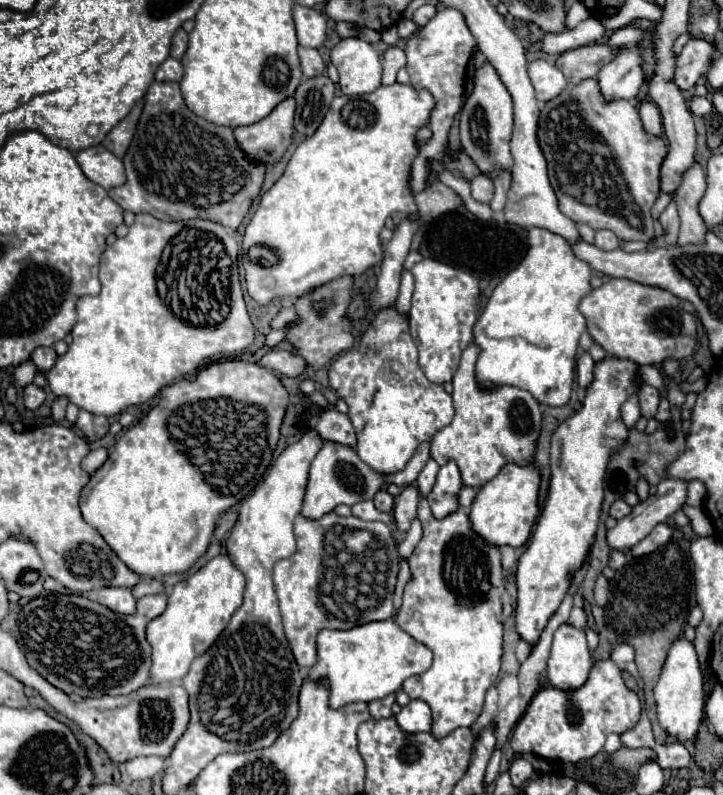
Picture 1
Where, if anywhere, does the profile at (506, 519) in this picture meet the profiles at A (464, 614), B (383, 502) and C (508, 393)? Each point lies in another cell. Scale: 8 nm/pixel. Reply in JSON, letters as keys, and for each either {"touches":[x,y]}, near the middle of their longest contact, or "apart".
{"A":{"touches":[480,534]},"B":"apart","C":{"touches":[501,469]}}

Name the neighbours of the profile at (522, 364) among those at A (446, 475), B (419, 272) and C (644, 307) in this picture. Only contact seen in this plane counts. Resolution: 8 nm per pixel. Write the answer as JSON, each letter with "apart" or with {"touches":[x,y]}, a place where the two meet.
{"A":"apart","B":{"touches":[475,324]},"C":{"touches":[581,311]}}

